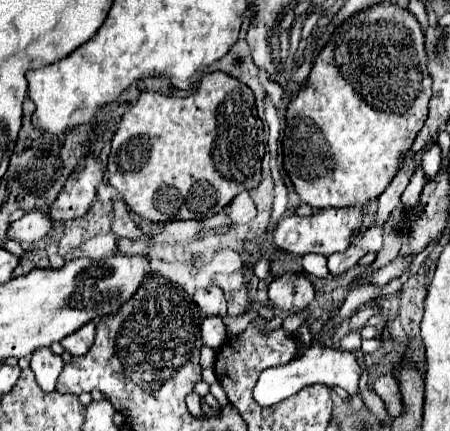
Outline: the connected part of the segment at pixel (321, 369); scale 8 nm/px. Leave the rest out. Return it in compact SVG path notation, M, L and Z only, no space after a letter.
M310 345L302 357L296 357L290 363L280 365L280 367L264 369L254 387L254 399L256 399L256 403L260 403L260 407L272 407L312 383L324 383L328 387L342 387L350 395L354 395L358 391L358 379L360 379L360 367L352 353L338 351L332 347Z

